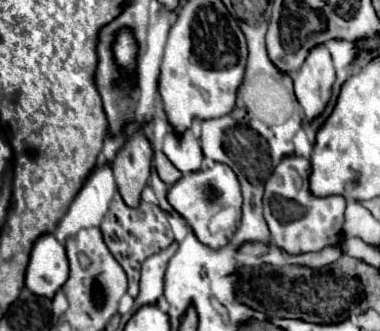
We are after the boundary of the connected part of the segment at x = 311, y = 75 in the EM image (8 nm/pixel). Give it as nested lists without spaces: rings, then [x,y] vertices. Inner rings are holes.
[[[319,44],[311,48],[299,72],[293,74],[295,96],[303,106],[307,120],[313,120],[325,110],[333,82],[335,82],[335,68],[331,62],[331,54],[323,44]]]

